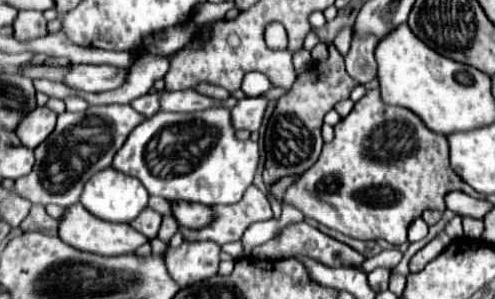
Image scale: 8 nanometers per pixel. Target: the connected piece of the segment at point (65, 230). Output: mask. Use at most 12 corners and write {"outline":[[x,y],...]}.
{"outline":[[80,202],[60,218],[58,236],[86,252],[134,252],[146,236],[104,222]]}

